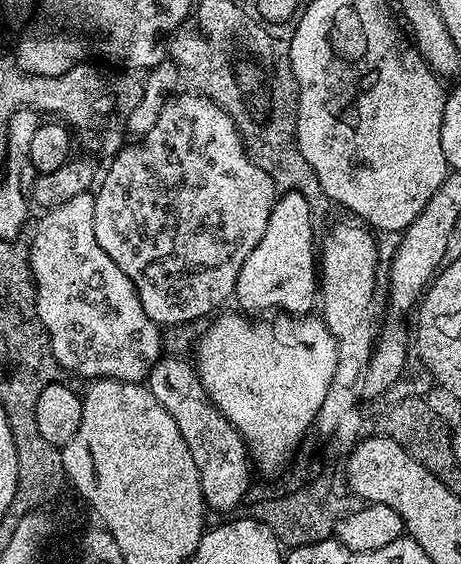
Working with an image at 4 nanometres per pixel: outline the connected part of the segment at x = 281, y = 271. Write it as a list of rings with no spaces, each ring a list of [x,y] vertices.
[[[292,189],[288,192],[282,193],[278,197],[277,203],[271,208],[271,220],[267,220],[267,232],[263,232],[263,240],[259,240],[259,244],[255,244],[255,248],[251,252],[251,256],[247,256],[247,260],[243,260],[243,268],[239,268],[239,280],[235,284],[233,293],[235,295],[235,302],[238,302],[240,309],[245,312],[249,310],[277,310],[273,312],[284,312],[289,316],[305,316],[310,313],[309,310],[314,309],[315,299],[319,294],[319,258],[315,253],[315,238],[313,242],[313,210],[309,207],[309,202],[304,198],[305,195],[300,189]]]

